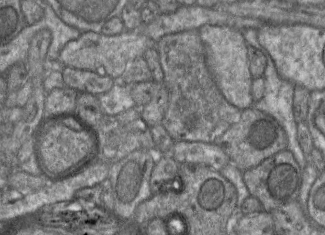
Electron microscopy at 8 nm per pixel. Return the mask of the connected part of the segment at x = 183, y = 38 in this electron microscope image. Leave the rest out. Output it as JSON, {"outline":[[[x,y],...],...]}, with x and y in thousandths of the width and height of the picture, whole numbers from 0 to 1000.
{"outline":[[[588,123],[502,153],[480,179],[489,264],[502,298],[502,366],[517,387],[517,451],[498,532],[535,600],[658,609],[662,591],[742,498],[742,468],[695,430],[634,277],[631,204],[609,128]]]}

